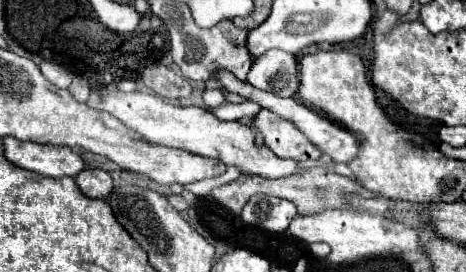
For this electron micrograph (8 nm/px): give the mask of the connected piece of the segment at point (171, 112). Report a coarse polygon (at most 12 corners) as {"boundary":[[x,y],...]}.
{"boundary":[[94,88],[86,104],[152,144],[218,158],[244,174],[298,170],[250,126],[154,94]]}

